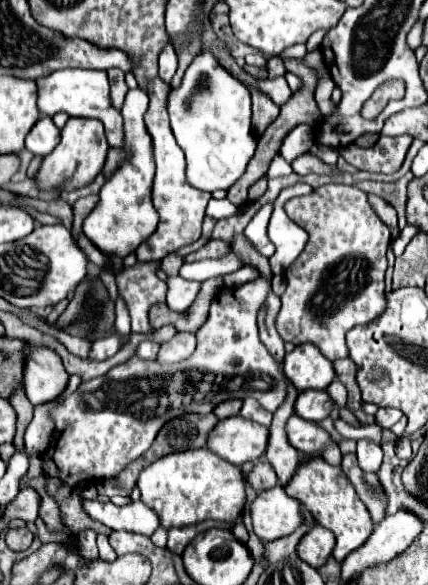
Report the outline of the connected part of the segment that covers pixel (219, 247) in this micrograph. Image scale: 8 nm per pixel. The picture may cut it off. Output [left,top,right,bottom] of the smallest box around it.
[185,240,231,262]

